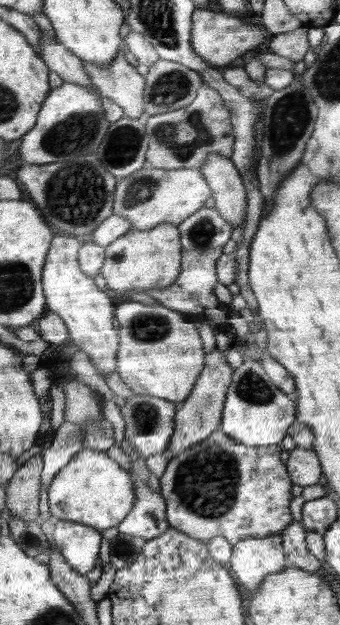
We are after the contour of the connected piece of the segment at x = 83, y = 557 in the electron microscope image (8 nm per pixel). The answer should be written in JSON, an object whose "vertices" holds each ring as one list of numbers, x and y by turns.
{"vertices":[[60,520,55,524,51,538,73,570,85,576,95,568,101,546,101,534,97,529,80,522]]}

